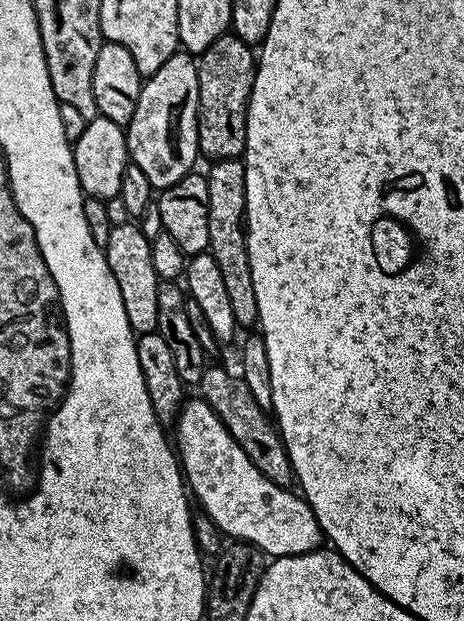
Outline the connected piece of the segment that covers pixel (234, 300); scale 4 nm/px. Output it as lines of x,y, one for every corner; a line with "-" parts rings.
231,157
225,161
212,161
206,169
210,191
210,243
208,252
222,271
222,283
230,298
237,326
255,326
260,320
258,299
254,296
254,275
250,275
248,234
246,232
246,171
243,160

